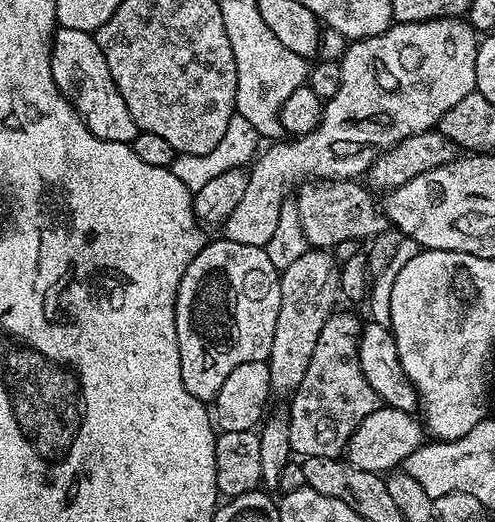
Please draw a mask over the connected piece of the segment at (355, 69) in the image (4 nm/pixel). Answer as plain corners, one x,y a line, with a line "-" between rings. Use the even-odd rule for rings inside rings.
461,17
418,23
394,22
382,35
352,40
345,56
340,56
339,59
341,88
330,99
324,100
319,125
311,133
290,138
290,143
274,142
270,151
262,150
256,156
249,171
249,184
243,201
235,206
235,217
223,224
224,238
239,241
239,245
268,248
269,242
277,235
277,226
281,223
281,206
285,203
289,182
300,185
308,179
356,180
368,172
383,152
403,141
403,137
434,130
447,109
459,105
463,97
477,90
475,53
478,42
478,32

